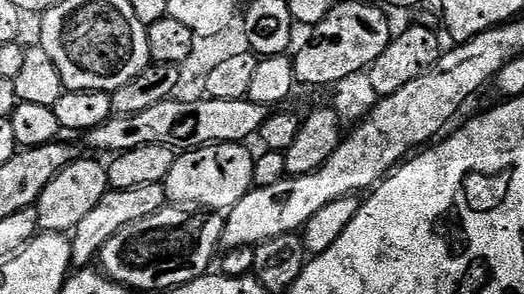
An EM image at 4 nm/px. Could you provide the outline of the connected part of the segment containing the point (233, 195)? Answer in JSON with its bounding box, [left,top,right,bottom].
[165,142,256,212]

